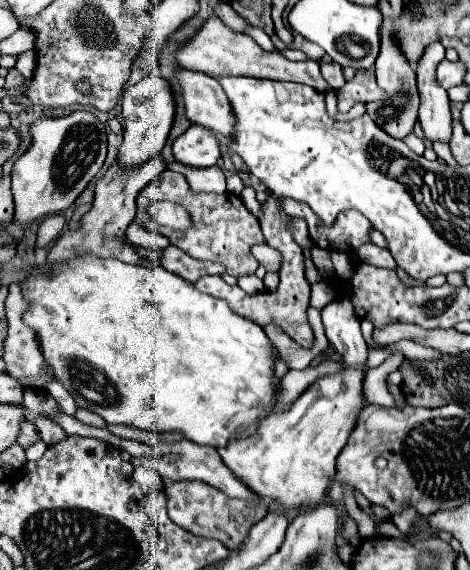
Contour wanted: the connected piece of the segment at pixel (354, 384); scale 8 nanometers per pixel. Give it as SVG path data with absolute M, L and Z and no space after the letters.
M347 297L325 305L321 315L327 339L331 347L339 351L343 369L315 379L289 409L275 415L271 413L259 421L255 433L245 435L241 431L241 435L219 449L223 463L227 463L239 479L251 485L251 489L257 489L261 497L279 501L283 509L309 507L325 499L331 487L331 473L335 473L335 457L349 441L359 413L365 407L363 379L369 345L359 329L361 319L355 309L351 309Z

